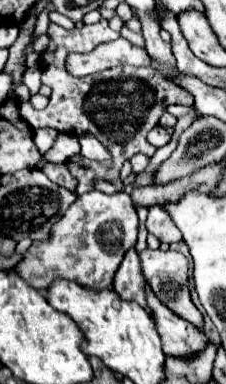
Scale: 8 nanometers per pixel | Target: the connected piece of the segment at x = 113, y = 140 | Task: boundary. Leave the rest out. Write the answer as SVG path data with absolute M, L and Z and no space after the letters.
M101 19L95 25L83 25L81 29L63 29L59 25L49 25L51 43L47 51L41 55L41 71L43 71L43 85L49 85L53 89L53 95L49 99L49 105L43 111L33 109L31 105L21 105L23 119L33 127L51 127L59 133L91 133L95 135L111 153L113 169L103 169L95 161L87 161L81 155L71 159L73 163L79 163L77 167L71 167L69 171L77 177L77 193L87 193L93 189L95 175L103 175L107 181L117 183L119 171L127 159L131 159L135 153L145 153L147 157L153 157L155 147L147 143L147 133L159 123L159 117L165 113L167 105L193 105L191 95L183 91L181 87L175 87L175 83L167 81L159 71L151 67L119 67L125 69L123 75L87 75L87 77L73 77L65 69L65 59L69 53L87 53L93 51L103 41L113 41L120 37L120 33L113 31L107 23L107 19Z

